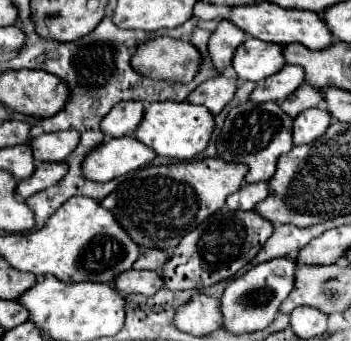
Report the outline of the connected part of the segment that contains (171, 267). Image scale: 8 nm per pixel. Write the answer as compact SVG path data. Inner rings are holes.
M225 207L215 211L209 219L205 219L181 239L173 255L163 265L161 279L165 289L205 289L219 281L231 279L239 269L253 261L253 257L259 253L271 233L273 225L255 215L255 211L227 211Z

